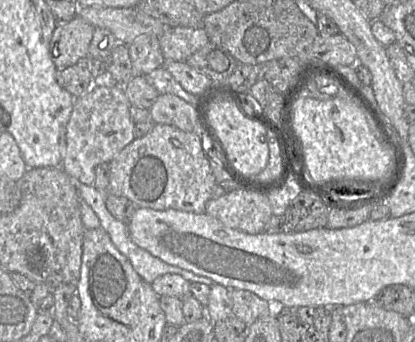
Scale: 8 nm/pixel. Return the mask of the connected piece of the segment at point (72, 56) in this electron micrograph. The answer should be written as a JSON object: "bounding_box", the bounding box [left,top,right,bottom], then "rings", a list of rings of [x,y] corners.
{"bounding_box":[50,16,95,71],"rings":[[[75,16],[67,22],[57,22],[50,41],[50,57],[58,71],[71,67],[89,56],[94,30],[95,27],[79,16]]]}

